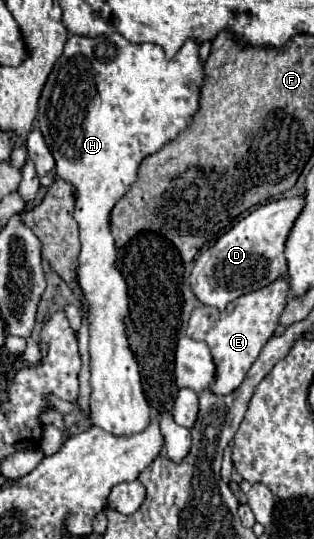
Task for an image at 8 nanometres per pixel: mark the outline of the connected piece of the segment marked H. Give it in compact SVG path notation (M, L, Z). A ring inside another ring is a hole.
M121 33L83 37L71 35L65 43L63 55L53 65L49 79L39 97L37 127L45 137L51 155L57 161L57 177L73 185L75 209L73 217L79 225L79 267L77 283L81 299L87 309L89 323L89 369L91 369L91 399L89 419L93 425L113 435L133 435L149 425L149 405L143 395L139 365L129 347L125 333L125 317L129 315L129 295L123 273L119 271L119 249L115 245L109 215L115 203L129 191L137 179L141 161L147 155L157 153L163 145L173 141L185 127L189 127L193 115L199 111L199 93L205 83L205 63L199 57L199 43L187 39L177 55L167 61L159 45L153 43L129 43Z

